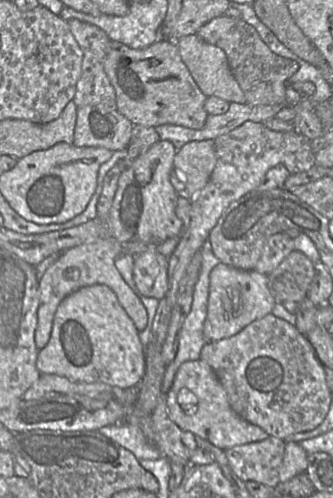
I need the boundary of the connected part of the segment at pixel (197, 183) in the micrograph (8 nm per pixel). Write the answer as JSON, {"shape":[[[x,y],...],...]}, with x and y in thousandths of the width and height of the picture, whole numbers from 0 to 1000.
{"shape":[[[643,281],[574,283],[550,291],[526,309],[523,333],[553,347],[559,378],[532,388],[577,404],[625,367],[646,329]]]}

